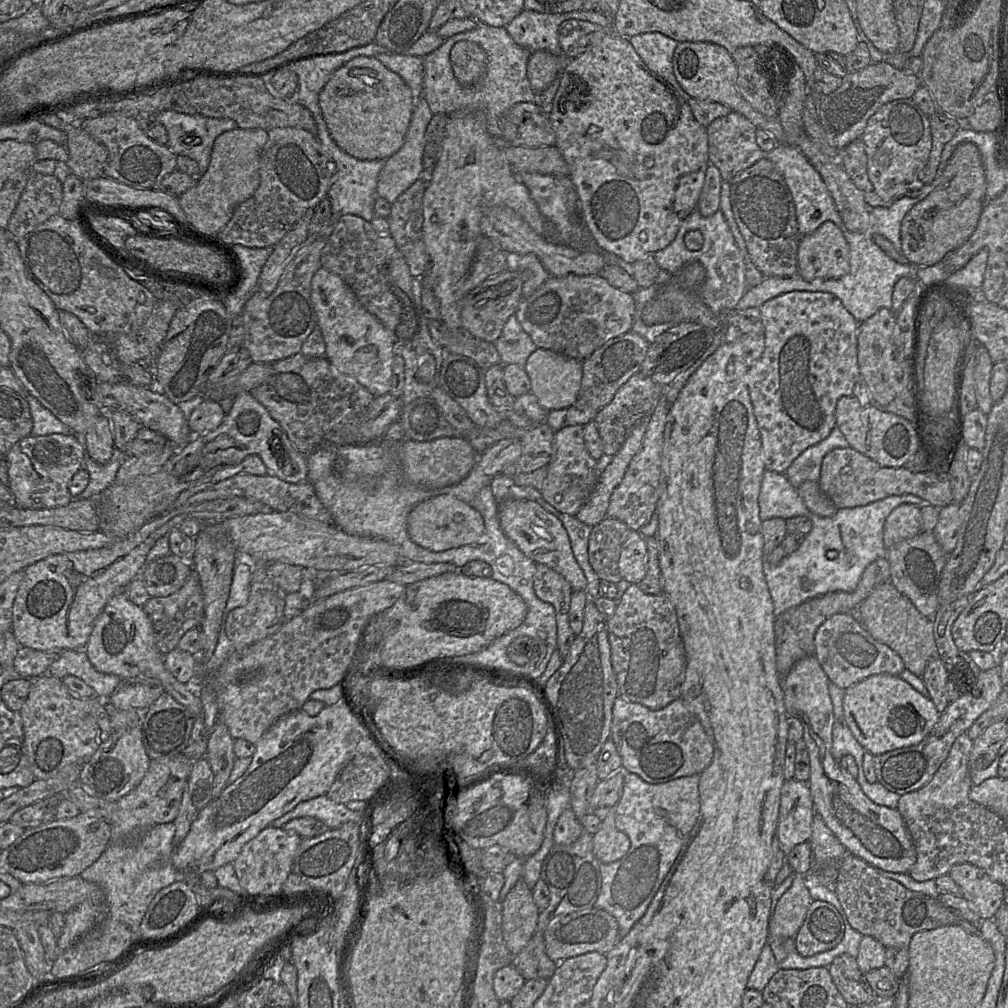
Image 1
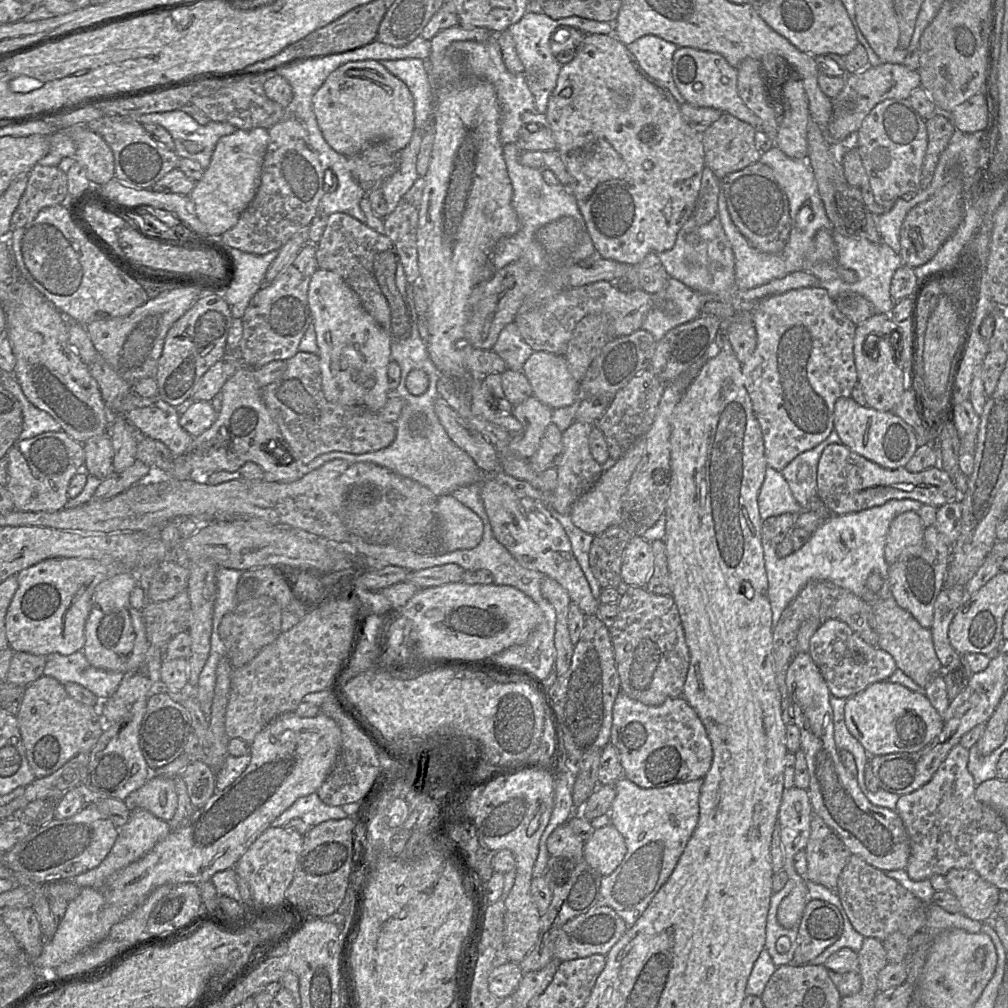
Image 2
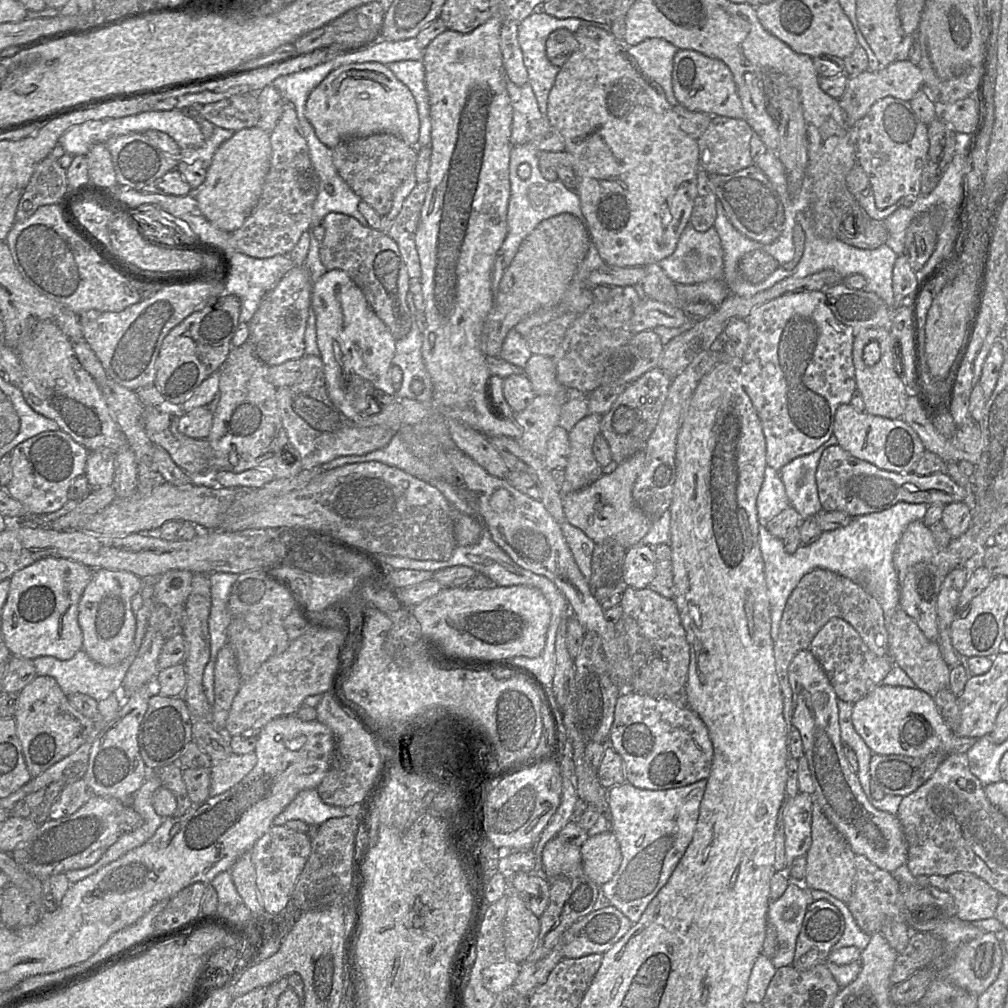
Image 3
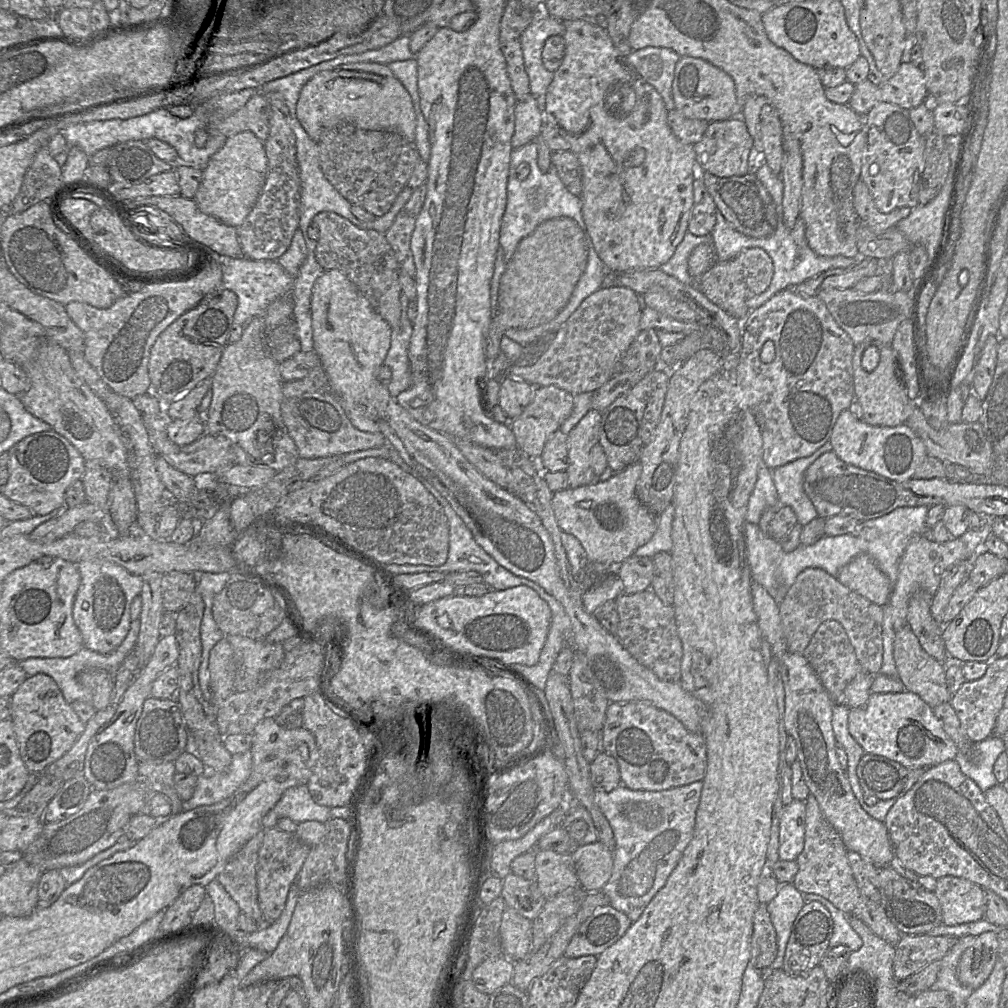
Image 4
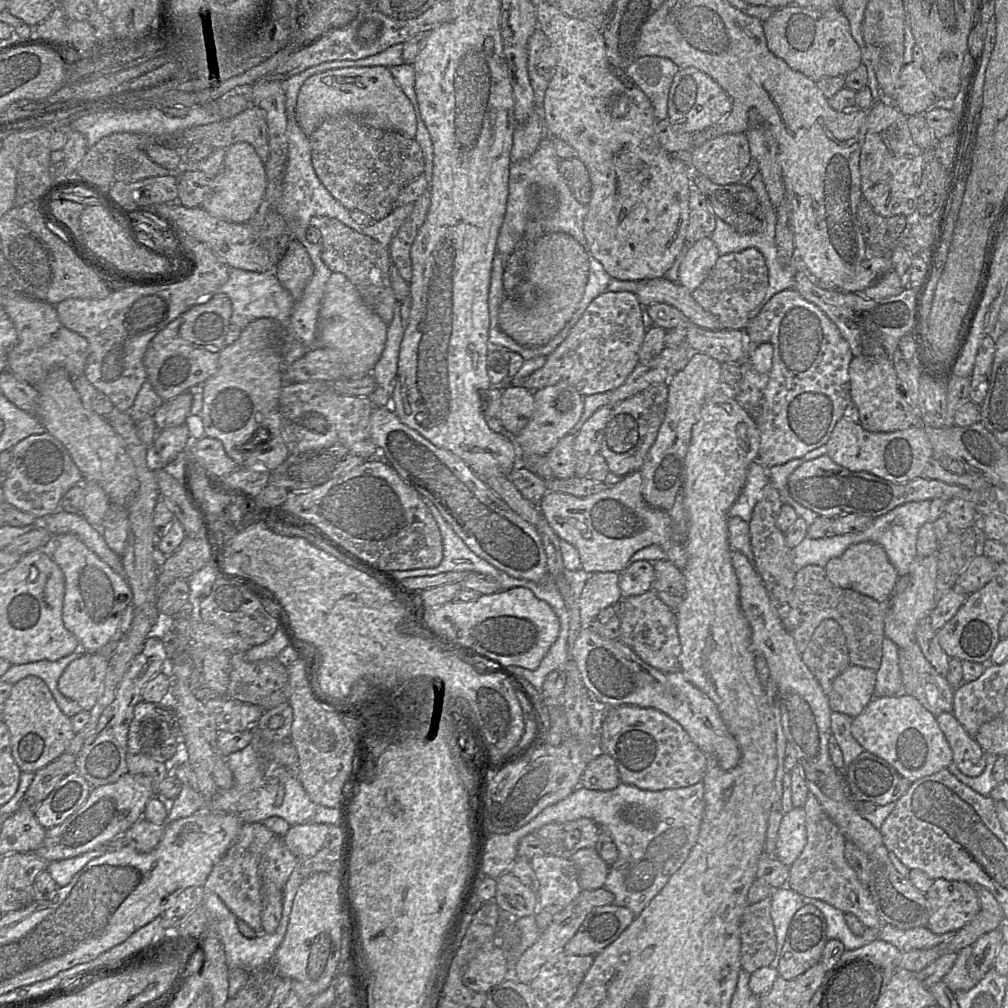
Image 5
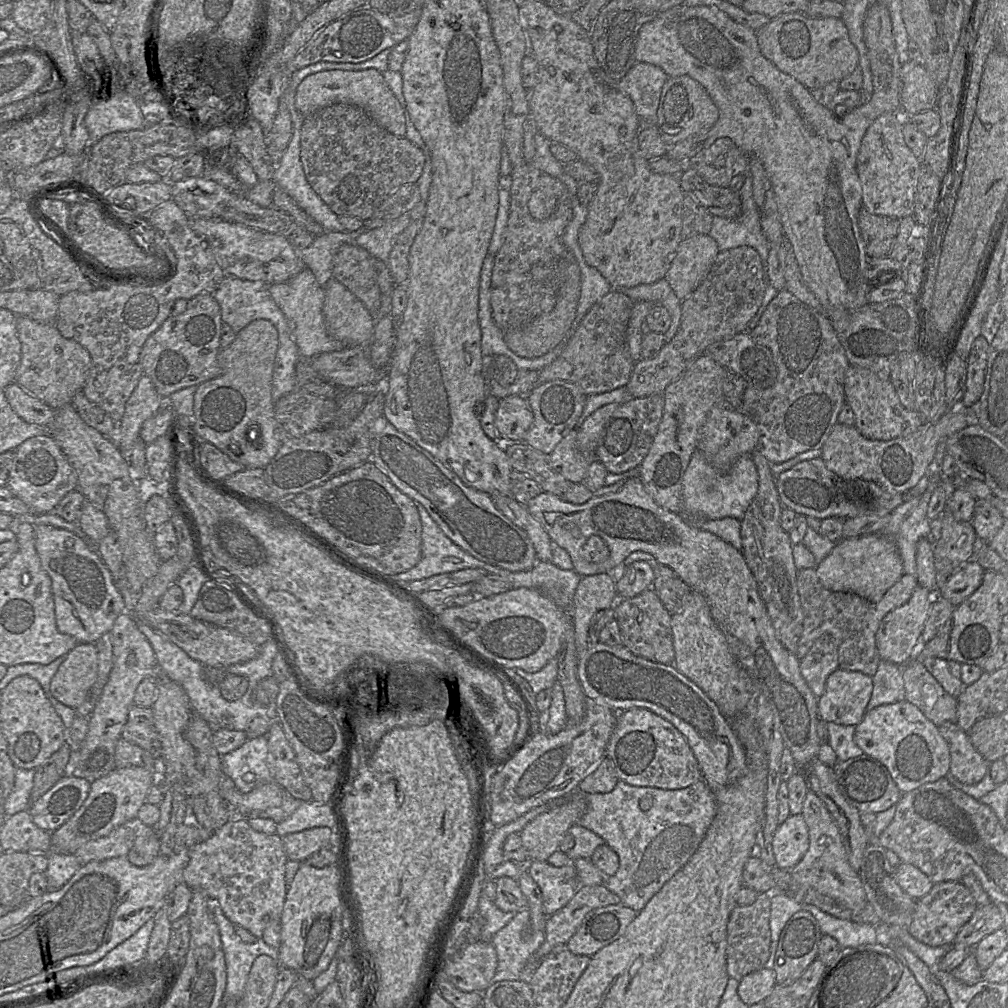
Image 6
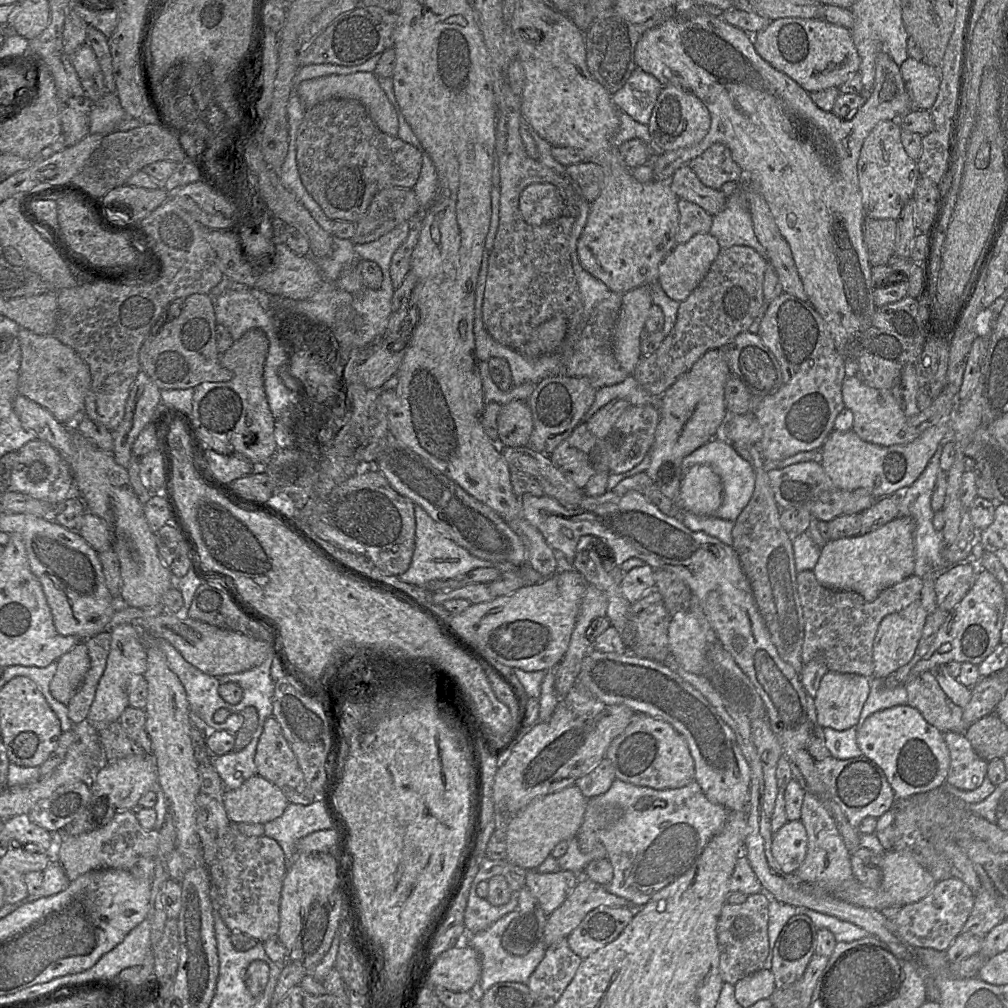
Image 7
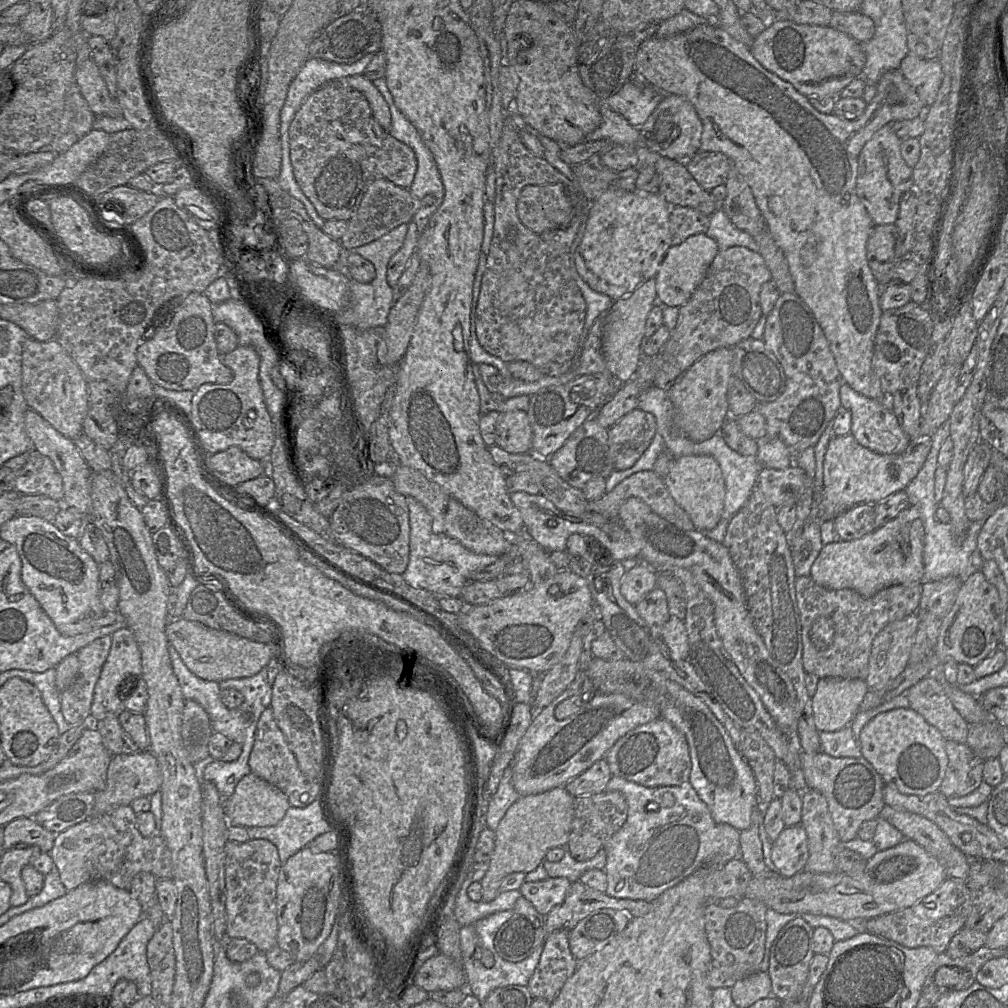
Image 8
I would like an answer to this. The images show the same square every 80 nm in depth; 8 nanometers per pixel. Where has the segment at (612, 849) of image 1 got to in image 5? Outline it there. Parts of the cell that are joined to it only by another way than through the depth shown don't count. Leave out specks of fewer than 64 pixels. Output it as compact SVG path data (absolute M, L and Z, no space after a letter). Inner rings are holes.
M582 848L570 857L577 868L578 882L582 890L601 888L609 872L608 866L595 848Z

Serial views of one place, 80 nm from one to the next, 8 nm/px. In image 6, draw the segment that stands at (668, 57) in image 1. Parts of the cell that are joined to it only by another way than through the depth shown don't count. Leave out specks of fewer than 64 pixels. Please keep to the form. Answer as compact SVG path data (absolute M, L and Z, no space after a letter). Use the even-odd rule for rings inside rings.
M636 62L616 84L616 89L632 100L643 123L655 125L662 87L668 78L661 68Z

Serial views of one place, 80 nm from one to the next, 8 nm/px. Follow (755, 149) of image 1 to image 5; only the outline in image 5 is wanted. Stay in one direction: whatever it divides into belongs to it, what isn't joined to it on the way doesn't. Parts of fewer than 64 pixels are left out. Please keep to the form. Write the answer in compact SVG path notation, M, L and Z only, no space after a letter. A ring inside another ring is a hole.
M746 133L723 134L690 151L690 167L719 185L735 184L751 161Z

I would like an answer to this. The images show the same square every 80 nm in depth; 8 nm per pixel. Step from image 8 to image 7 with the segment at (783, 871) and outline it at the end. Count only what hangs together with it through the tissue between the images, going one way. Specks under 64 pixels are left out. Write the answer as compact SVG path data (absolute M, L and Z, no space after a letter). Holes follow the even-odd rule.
M800 820L787 821L772 835L771 853L785 874L795 873L803 863L808 847L806 828Z

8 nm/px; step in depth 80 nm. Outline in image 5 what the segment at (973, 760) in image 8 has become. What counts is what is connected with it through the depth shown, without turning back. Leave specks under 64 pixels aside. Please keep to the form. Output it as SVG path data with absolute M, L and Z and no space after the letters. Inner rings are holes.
M952 713L936 717L953 752L953 763L966 776L977 777L986 767L986 753Z

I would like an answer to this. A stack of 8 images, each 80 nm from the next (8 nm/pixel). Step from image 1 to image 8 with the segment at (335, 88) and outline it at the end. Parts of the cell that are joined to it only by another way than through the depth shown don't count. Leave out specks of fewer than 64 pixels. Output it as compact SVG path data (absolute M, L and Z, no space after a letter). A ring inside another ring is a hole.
M363 75L345 77L345 82L348 86L358 90L365 96L372 110L373 117L383 130L389 132L391 128L390 109L373 82L366 79Z

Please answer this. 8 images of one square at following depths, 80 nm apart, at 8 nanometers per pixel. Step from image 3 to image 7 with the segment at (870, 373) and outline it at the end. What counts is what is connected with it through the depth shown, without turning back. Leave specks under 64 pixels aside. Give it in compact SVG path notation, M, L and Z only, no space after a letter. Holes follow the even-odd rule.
M850 373L845 376L842 383L842 398L845 407L853 413L852 430L862 440L881 446L908 444L941 420L949 418L950 424L950 416L957 405L957 394L954 394L947 384L929 407L914 416L906 416L891 390L871 387L857 374Z

